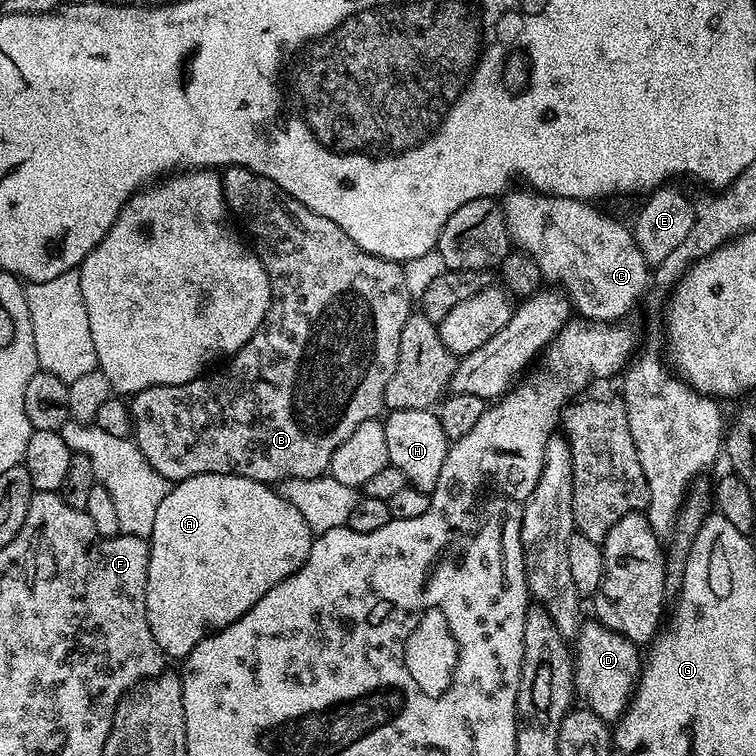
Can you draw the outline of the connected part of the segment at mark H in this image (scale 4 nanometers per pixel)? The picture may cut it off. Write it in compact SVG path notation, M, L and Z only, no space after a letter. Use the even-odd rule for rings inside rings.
M426 408L398 410L389 411L383 417L383 421L389 465L402 470L411 487L431 494L434 486L438 486L438 474L442 474L442 466L446 462L446 454L450 447L446 430L442 430L439 415Z

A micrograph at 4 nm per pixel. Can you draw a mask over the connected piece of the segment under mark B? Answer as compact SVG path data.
M229 166L223 169L220 181L224 200L229 206L231 215L235 219L237 216L244 223L243 231L245 233L248 231L252 235L251 247L268 275L272 287L272 305L268 307L268 317L264 319L262 326L258 326L250 342L246 342L246 346L238 349L235 356L227 361L228 369L225 370L221 380L201 378L178 386L150 386L146 390L135 393L130 400L132 436L136 445L142 450L146 462L150 462L150 466L154 466L154 470L158 470L158 474L162 474L162 478L169 482L179 482L186 478L194 478L198 474L213 472L241 476L269 486L276 486L281 480L325 475L334 450L338 450L338 446L342 446L342 442L346 442L346 438L350 438L350 434L354 434L354 430L362 426L362 422L375 420L385 411L386 382L390 382L390 374L394 374L394 366L398 362L402 326L406 326L406 318L414 311L414 297L406 288L404 265L359 248L341 228L330 222L330 218L322 218L322 214L314 214L314 210L302 206L298 198L286 194L286 190L282 190L274 182L270 182L270 178L258 172Z

